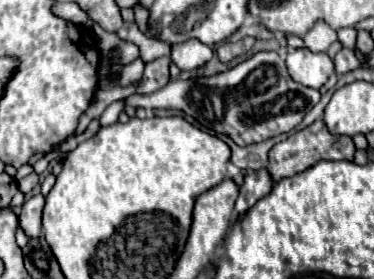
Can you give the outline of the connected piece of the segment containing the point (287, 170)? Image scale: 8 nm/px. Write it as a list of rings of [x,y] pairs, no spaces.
[[[316,120],[312,126],[298,130],[290,134],[284,142],[274,144],[270,154],[268,154],[268,172],[272,176],[272,182],[280,182],[286,176],[294,176],[298,172],[304,172],[306,168],[314,166],[318,160],[354,160],[354,142],[350,136],[340,136],[340,134],[330,134],[326,130],[324,120]]]

